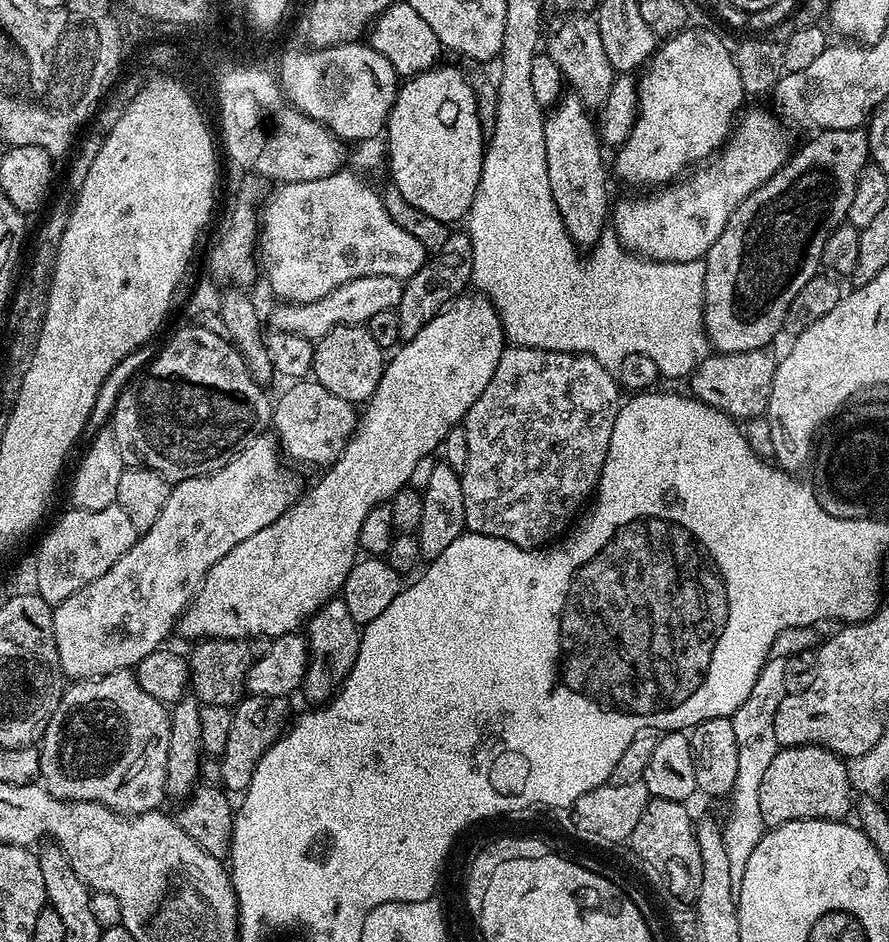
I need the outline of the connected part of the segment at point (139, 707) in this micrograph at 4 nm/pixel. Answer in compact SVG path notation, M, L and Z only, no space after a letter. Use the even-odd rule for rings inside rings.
M126 668L69 683L38 745L43 787L59 800L98 802L122 816L157 811L166 800L168 714L165 704L138 686L135 671Z

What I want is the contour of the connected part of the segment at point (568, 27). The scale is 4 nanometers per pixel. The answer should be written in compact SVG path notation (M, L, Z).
M568 14L557 20L560 21L557 22L556 29L546 36L546 54L554 58L567 87L574 95L588 109L598 110L610 95L610 86L614 86L618 75L606 59L606 50L602 47L602 34L598 34L596 21L588 14Z

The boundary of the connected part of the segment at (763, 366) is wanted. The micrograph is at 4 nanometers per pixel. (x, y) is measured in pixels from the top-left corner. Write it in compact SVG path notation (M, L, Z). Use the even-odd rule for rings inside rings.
M759 348L749 352L710 354L690 377L691 395L737 422L752 420L755 416L763 417L768 411L770 386L774 386L774 370L778 363L777 357L772 357L770 353Z

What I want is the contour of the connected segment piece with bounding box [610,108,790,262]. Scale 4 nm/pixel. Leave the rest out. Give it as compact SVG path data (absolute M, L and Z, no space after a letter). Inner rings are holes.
M760 108L746 112L739 117L723 148L703 166L659 190L637 195L640 196L637 200L620 200L617 204L615 201L610 224L628 251L648 260L703 260L710 246L718 242L718 234L726 230L730 214L734 214L736 207L754 189L767 182L787 162L789 133L781 127L777 117Z

